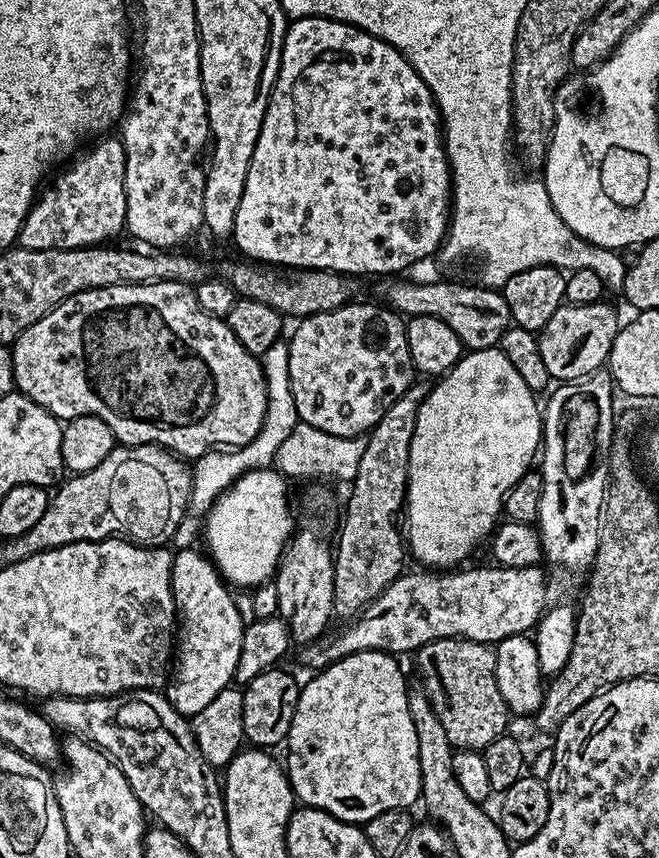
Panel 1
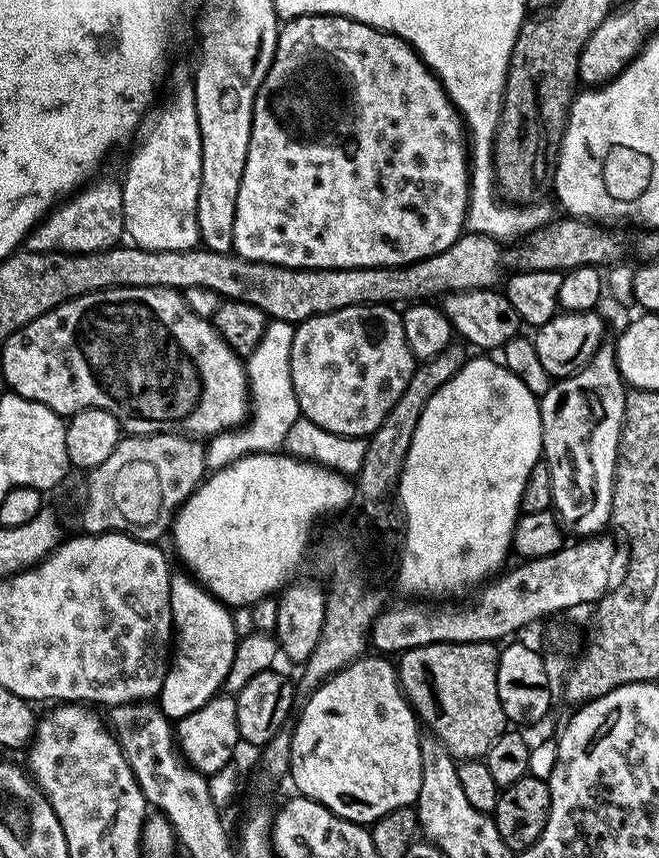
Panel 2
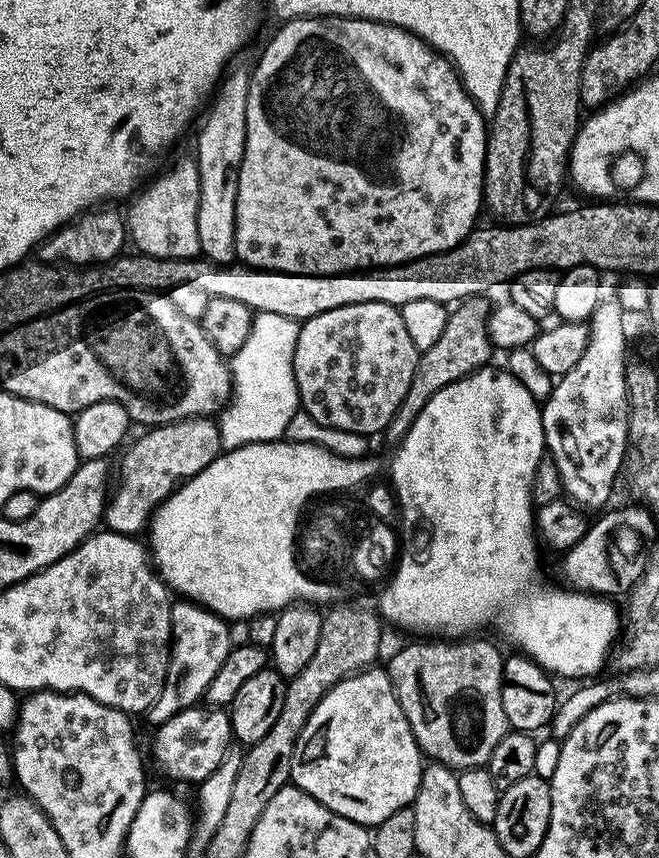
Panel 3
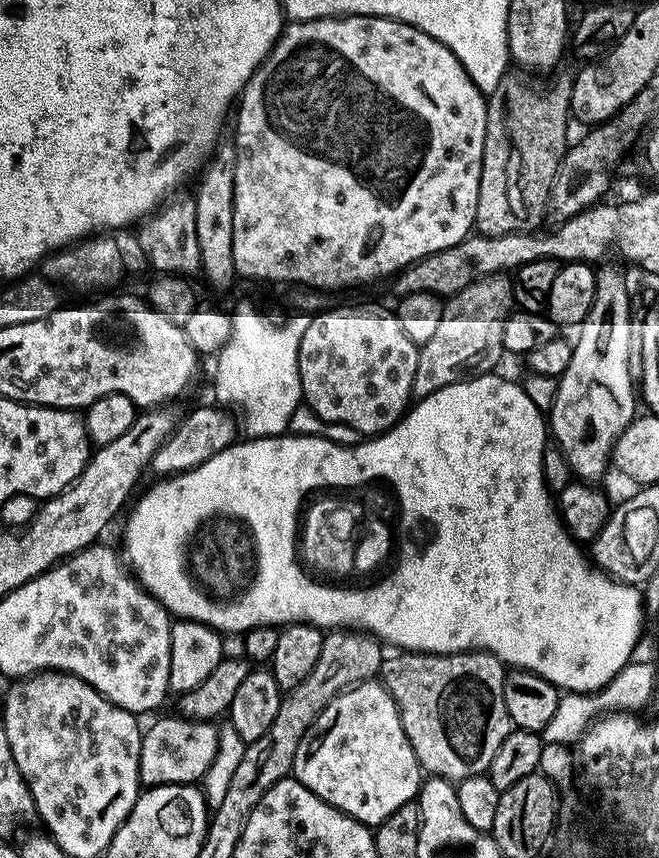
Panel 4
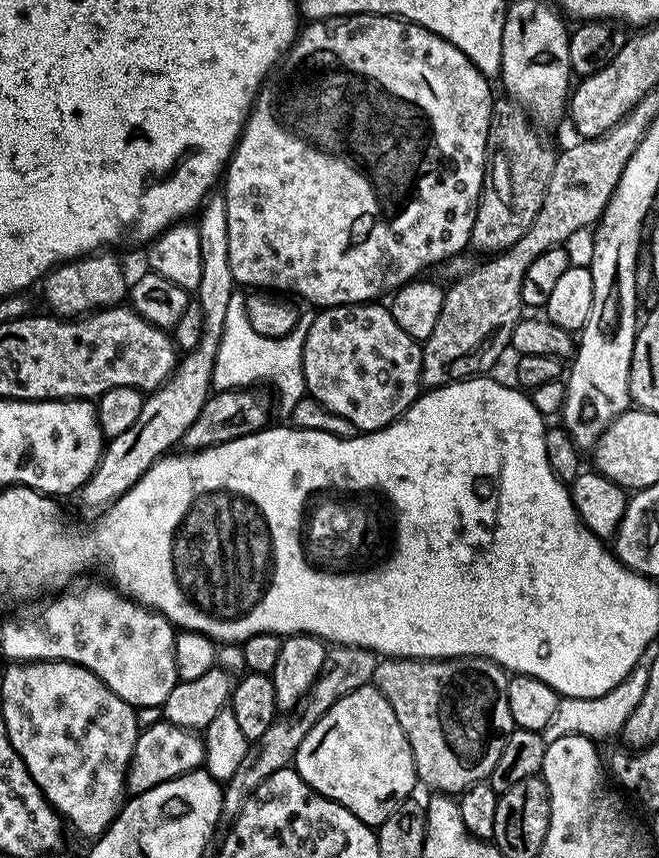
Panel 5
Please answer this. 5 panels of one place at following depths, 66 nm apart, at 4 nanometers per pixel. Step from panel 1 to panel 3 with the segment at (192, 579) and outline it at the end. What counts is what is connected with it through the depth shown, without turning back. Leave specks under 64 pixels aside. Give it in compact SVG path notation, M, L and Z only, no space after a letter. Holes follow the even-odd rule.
M183 598L172 605L170 614L172 623L172 643L168 653L168 669L166 682L162 686L162 694L149 706L146 719L152 726L165 724L174 714L187 708L195 708L204 700L206 690L214 674L222 662L226 662L226 654L233 648L228 633L228 624L220 616L215 616L209 608Z

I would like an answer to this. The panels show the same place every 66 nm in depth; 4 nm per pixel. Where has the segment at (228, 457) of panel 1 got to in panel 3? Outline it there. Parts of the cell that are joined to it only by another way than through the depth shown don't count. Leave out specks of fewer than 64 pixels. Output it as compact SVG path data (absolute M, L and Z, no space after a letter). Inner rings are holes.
M258 312L253 315L250 338L246 338L238 354L230 357L232 395L218 416L221 449L281 439L290 418L301 411L294 378L294 346L300 325L301 321L282 318L282 314Z

